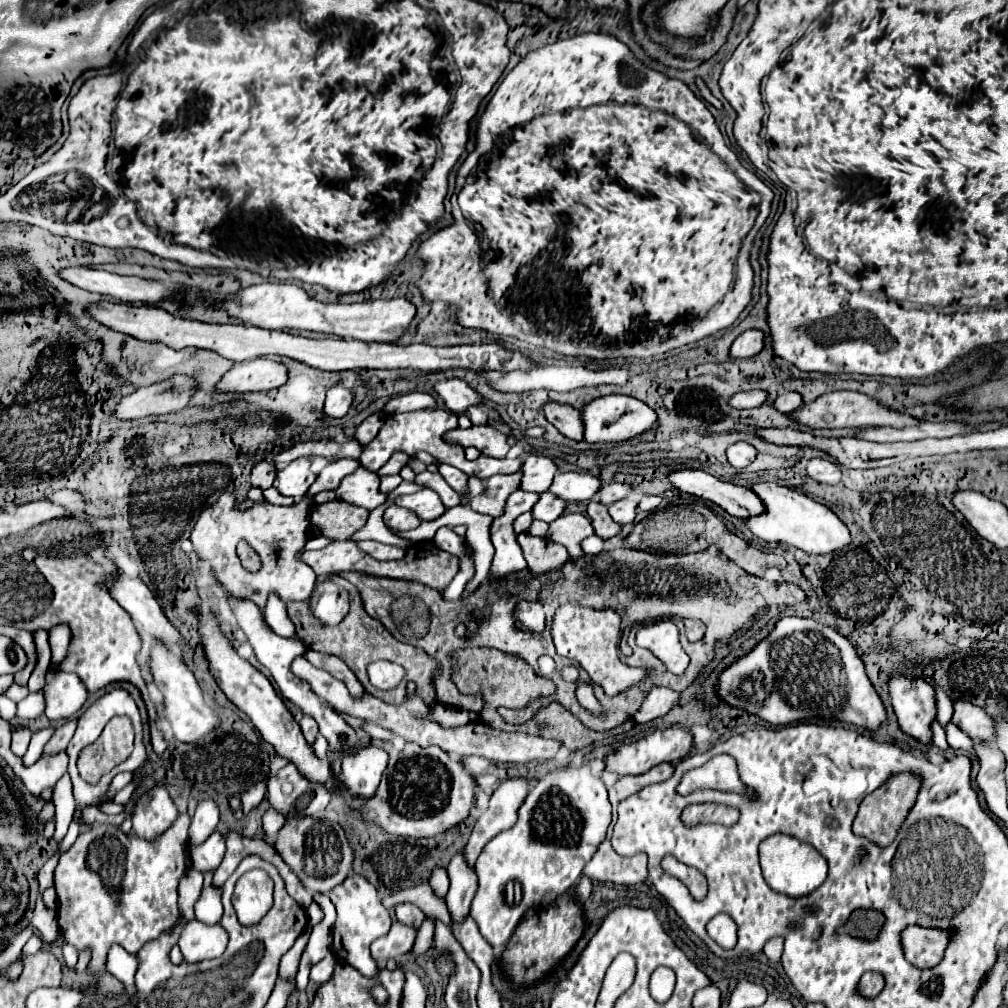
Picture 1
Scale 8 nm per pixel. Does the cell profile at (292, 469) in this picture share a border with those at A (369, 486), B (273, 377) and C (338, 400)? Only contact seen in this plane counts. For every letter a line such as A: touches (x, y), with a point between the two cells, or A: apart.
A: apart
B: apart
C: apart

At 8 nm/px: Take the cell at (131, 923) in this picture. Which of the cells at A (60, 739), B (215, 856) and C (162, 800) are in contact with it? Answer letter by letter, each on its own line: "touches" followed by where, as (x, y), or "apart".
A: apart
B: touches (188, 856)
C: touches (159, 834)

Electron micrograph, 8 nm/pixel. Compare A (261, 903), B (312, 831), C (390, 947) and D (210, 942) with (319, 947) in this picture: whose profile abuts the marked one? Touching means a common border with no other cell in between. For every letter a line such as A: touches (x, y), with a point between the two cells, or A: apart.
A: apart
B: touches (320, 892)
C: apart
D: apart

